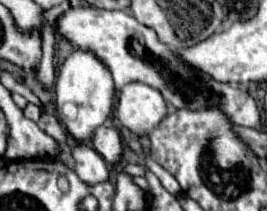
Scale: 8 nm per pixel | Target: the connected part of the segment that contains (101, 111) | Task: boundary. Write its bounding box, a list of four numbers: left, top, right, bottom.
[55,49,115,143]

